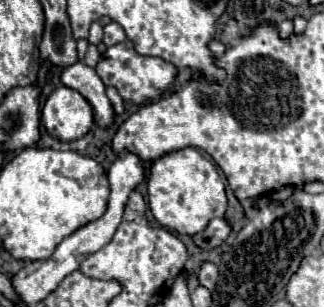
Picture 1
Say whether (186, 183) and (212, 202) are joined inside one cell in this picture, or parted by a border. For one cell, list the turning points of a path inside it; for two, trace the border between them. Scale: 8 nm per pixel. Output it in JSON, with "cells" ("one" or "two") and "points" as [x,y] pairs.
{"cells":"one","points":[[209,197]]}

